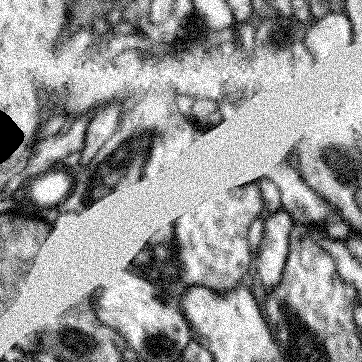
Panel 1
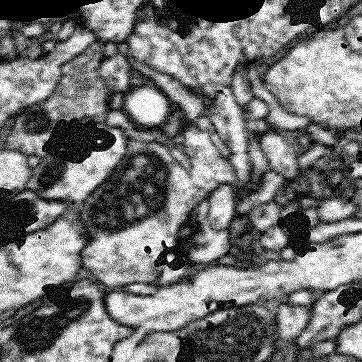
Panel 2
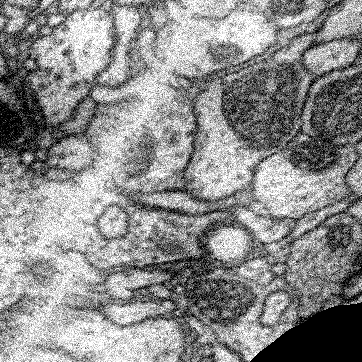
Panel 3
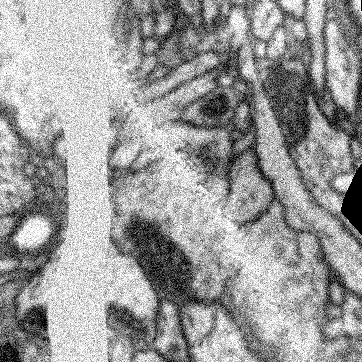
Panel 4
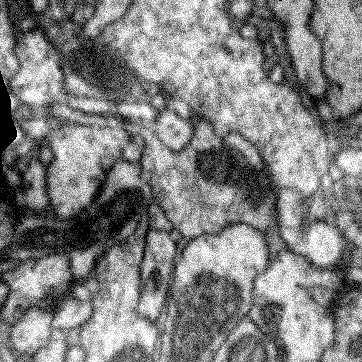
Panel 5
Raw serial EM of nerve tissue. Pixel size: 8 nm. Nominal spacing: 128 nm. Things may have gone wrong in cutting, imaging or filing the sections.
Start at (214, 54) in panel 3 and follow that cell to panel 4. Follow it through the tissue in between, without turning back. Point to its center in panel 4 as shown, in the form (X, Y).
(252, 193)

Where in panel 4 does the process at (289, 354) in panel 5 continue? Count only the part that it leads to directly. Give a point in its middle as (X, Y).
(125, 297)

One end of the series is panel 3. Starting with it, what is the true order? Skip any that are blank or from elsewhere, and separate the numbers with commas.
3, 5, 1, 2, 4

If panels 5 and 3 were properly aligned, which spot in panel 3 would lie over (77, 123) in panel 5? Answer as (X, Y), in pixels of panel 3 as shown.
(34, 73)

